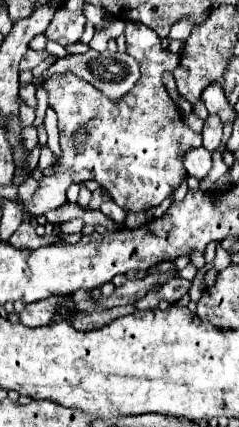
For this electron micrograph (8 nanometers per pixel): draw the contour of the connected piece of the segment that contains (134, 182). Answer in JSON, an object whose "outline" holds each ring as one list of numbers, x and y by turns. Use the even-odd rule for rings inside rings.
{"outline":[[127,22,125,38,127,52,137,56,141,64,141,78,123,98,111,100,93,84,71,72,53,74,45,80,43,88,49,94,49,106,59,118,63,160,59,161,53,176,43,177,37,196,25,204,27,212,41,216,47,210,63,206,67,186,85,180,97,180,127,212,143,212,159,206,187,178,183,166,185,154,187,150,201,146,203,140,199,132,183,122,183,114,163,82,163,74,173,72,179,66,179,54,165,50,157,32,141,26,141,22],[79,134,85,134,83,142,77,140]]}

